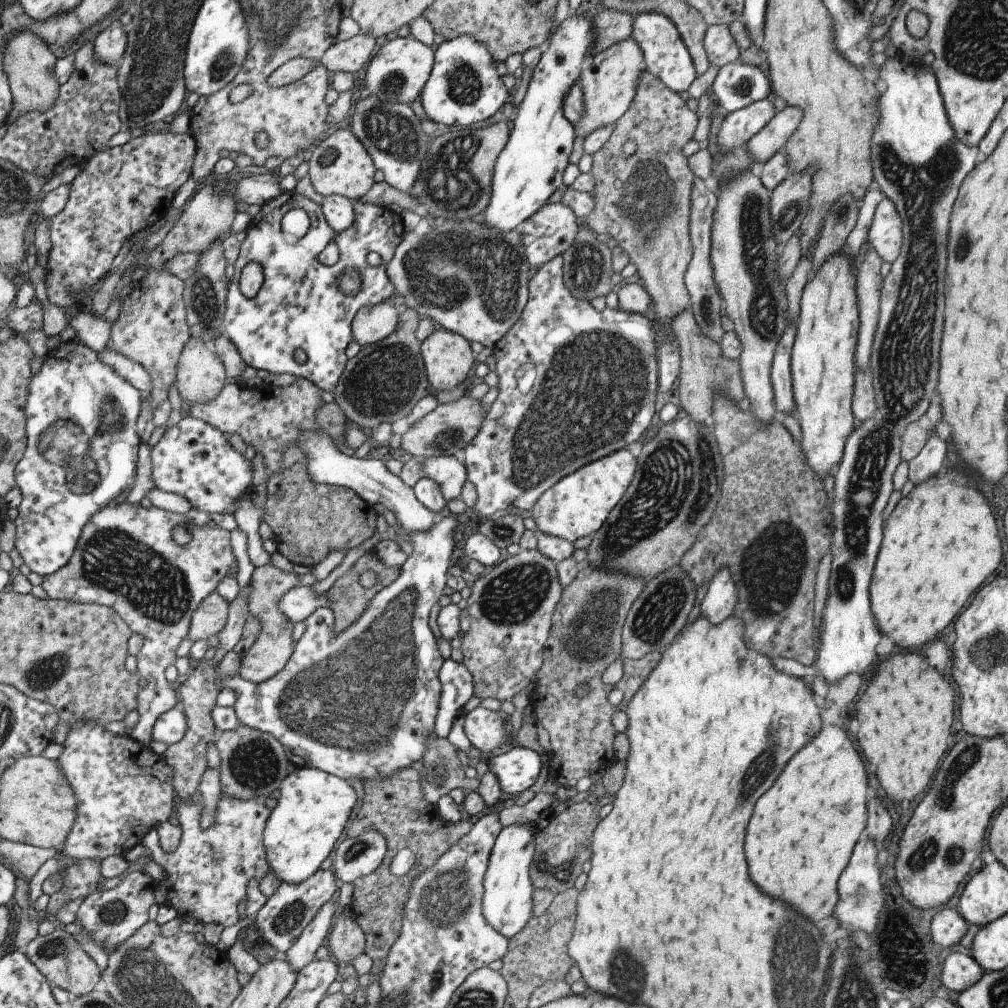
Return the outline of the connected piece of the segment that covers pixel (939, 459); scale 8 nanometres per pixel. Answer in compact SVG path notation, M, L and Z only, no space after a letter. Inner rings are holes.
M931 434L927 444L923 446L921 454L908 462L909 480L917 486L921 482L925 482L931 476L937 476L939 470L943 468L947 456L947 444L945 440L939 440L937 434Z

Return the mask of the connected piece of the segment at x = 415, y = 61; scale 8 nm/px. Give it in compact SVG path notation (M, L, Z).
M407 34L381 46L371 58L367 70L364 71L363 82L369 90L369 95L374 95L379 100L397 103L407 103L416 100L432 70L434 53L428 46L421 44Z

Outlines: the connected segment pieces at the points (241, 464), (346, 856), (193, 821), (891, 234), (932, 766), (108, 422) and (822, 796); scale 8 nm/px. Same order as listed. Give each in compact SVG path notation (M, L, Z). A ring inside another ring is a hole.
M186 413L150 448L150 462L156 489L181 496L195 511L208 515L233 514L233 506L251 491L250 461L233 450L218 429Z
M366 830L355 837L347 837L333 854L331 870L338 884L353 883L356 879L370 874L381 864L386 854L386 841L384 837L375 830Z
M220 794L215 821L207 829L201 829L198 824L202 810L198 798L182 800L183 803L176 806L178 826L181 830L180 840L175 851L171 853L161 851L155 830L151 830L143 836L140 842L143 847L149 849L149 859L157 863L167 873L163 882L167 890L165 903L175 909L176 915L182 918L195 917L203 925L214 923L223 928L237 922L237 903L239 900L245 899L247 881L251 878L257 879L268 873L262 846L263 828L270 814L270 811L264 806L266 799L267 797L259 796L258 798L251 798L251 800L239 801L223 797Z
M883 196L875 208L867 240L881 261L892 264L899 257L902 239L901 219L894 205Z
M899 652L885 660L879 672L869 680L863 696L857 702L857 744L867 764L875 768L873 772L877 782L891 802L901 802L903 798L913 800L929 786L933 772L937 770L937 764L947 748L947 738L951 732L949 728L953 722L953 706L951 686L927 666L921 654Z
M67 340L67 342L59 343L56 348L49 350L49 353L45 354L45 357L42 359L43 364L41 364L41 367L29 378L26 395L23 400L26 448L14 469L14 484L20 491L20 504L17 506L17 518L15 518L13 522L15 524L14 549L17 551L17 554L19 554L21 560L23 560L23 564L27 566L30 573L34 573L39 577L51 575L70 560L81 530L91 519L91 516L95 515L95 512L113 504L117 496L123 494L123 492L133 489L137 452L141 444L139 436L137 436L136 424L142 403L141 391L133 388L133 386L131 386L127 380L123 380L121 376L117 376L117 374L113 372L113 368L105 366L103 362L100 362L99 358L97 358L97 353L90 350L87 346L84 346L80 341L71 342L71 340Z
M822 724L819 734L791 756L775 784L755 802L745 836L745 858L755 886L787 904L793 904L798 913L805 914L813 922L827 918L837 902L837 876L845 868L853 846L865 828L865 794L865 768L851 738L845 734L845 726Z

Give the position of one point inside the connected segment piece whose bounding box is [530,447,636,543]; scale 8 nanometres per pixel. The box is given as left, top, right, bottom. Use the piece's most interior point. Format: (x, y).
(576, 506)

